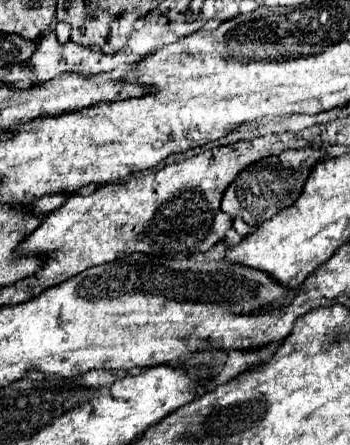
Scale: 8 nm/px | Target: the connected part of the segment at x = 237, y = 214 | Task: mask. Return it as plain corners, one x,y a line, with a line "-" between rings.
282,152
280,156
262,158
248,168
244,168
232,184
224,190
220,210
226,212
230,218
242,218
250,226
258,226
272,216
276,216
282,208
294,204
298,196
302,194
304,182
308,180
308,174
312,172
312,166
324,158
324,152
304,156
304,152

